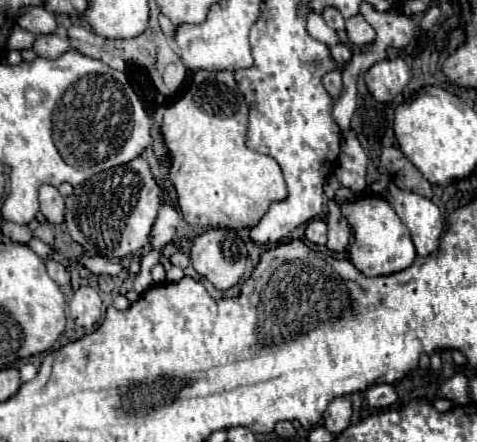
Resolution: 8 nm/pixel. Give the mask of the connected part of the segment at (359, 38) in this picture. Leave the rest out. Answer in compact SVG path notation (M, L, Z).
M352 16L350 20L346 20L346 32L348 32L348 40L356 46L356 48L362 48L366 44L372 44L374 38L376 38L376 32L374 28L360 16Z

